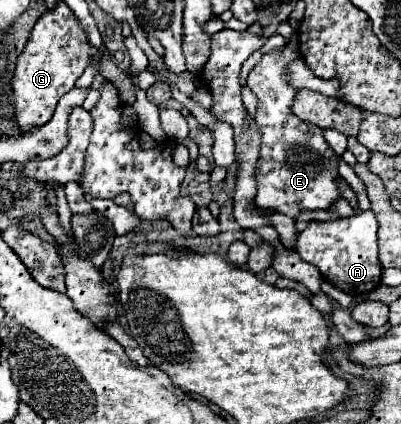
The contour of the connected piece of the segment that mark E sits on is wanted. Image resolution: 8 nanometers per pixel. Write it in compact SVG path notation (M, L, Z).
M285 47L279 53L263 55L263 59L253 67L247 77L247 87L259 99L255 125L261 135L261 145L255 167L255 205L291 217L297 217L297 213L303 209L327 209L335 199L341 197L335 185L335 177L339 175L337 153L323 139L323 129L303 123L291 113L297 89L287 85L285 67L297 57L301 55L291 47Z

